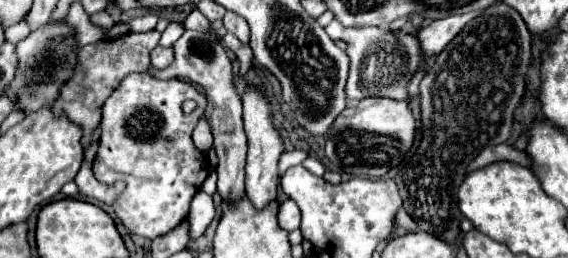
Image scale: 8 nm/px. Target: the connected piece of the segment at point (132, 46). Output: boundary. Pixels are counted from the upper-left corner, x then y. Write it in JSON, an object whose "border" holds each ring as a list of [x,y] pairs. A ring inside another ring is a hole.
{"border":[[[129,31],[119,39],[105,39],[105,41],[81,47],[77,75],[73,75],[73,79],[69,79],[69,83],[65,83],[65,87],[61,89],[61,95],[59,95],[57,103],[53,105],[53,113],[57,117],[61,117],[65,113],[65,117],[71,123],[75,123],[83,129],[83,137],[81,137],[83,149],[89,147],[93,131],[97,129],[97,125],[101,121],[101,107],[103,107],[105,99],[117,89],[117,83],[121,83],[121,79],[125,75],[135,73],[135,71],[147,71],[149,53],[159,45],[159,39],[161,39],[159,31],[147,31],[147,33]]]}

